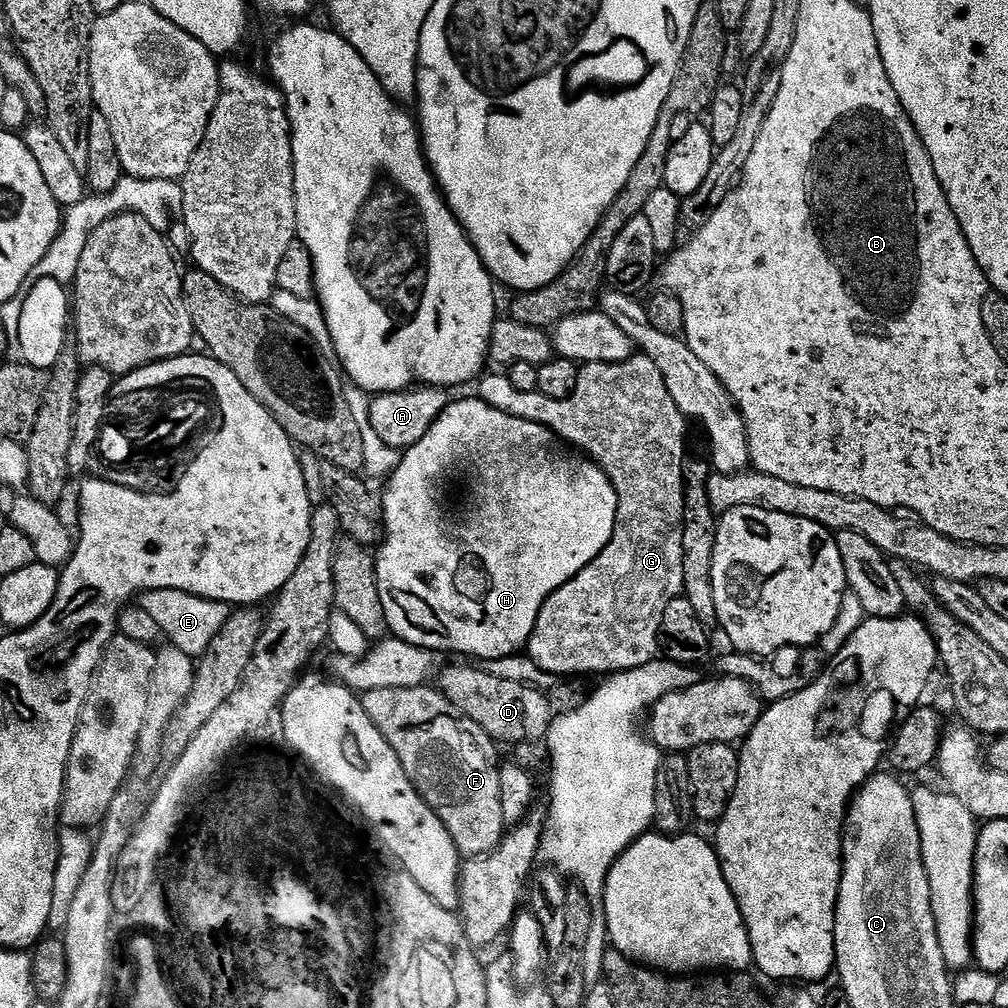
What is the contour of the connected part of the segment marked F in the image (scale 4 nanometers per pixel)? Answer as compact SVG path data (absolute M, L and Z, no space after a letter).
M432 686L370 690L363 693L362 703L370 722L378 726L382 738L386 738L394 754L398 754L402 770L406 770L420 797L444 824L461 857L486 856L495 852L506 835L502 818L502 790L498 790L502 760L496 757L497 741L488 736L482 726L470 722L470 718L454 710L452 703Z

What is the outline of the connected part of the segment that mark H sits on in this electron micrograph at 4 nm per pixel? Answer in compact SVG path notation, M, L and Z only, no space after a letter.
M473 398L473 400L453 399L446 406L446 410L443 414L441 414L434 422L434 426L430 426L430 430L426 434L426 438L422 438L422 442L418 442L413 446L413 448L407 449L407 451L401 455L400 465L392 471L391 476L387 477L386 483L383 487L384 486L384 496L382 492L382 503L384 505L384 523L382 525L383 536L382 543L379 545L379 548L381 547L380 553L377 551L374 559L376 562L378 598L382 598L382 606L389 613L394 614L395 639L404 640L407 644L413 644L419 648L426 648L433 654L439 654L439 652L461 652L464 656L477 656L480 660L504 660L507 656L514 655L519 648L521 651L521 649L527 645L530 634L534 630L534 622L538 622L538 614L542 610L544 603L550 598L550 594L554 594L566 582L573 580L587 564L594 562L594 558L598 558L598 554L602 554L602 550L608 545L610 538L614 534L614 522L616 521L616 515L618 514L618 494L614 490L614 486L610 482L608 475L606 475L605 472L593 462L593 460L589 460L588 457L583 454L577 454L575 451L569 450L562 443L560 437L552 433L549 428L546 428L536 422L530 422L529 420L523 420L517 416L506 414L505 412L490 406L485 403L484 400L479 398Z

